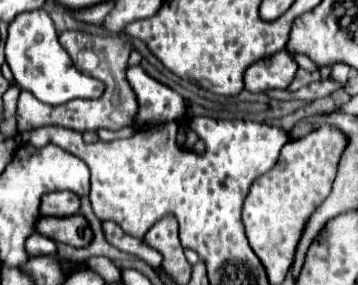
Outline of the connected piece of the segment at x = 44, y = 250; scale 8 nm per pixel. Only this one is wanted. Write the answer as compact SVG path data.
M33 233L29 237L29 241L25 243L27 251L37 257L37 255L55 255L57 253L57 243L53 243L49 237L41 235L41 233Z

